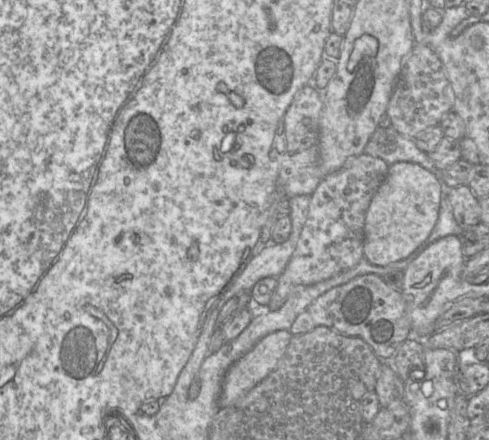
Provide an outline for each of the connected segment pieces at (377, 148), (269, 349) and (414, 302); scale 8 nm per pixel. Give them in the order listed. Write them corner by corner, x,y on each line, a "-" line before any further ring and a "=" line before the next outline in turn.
378,126
366,144
364,153
383,159
388,165
399,161
417,163
441,181
442,171
433,164
429,155
420,150
411,138
399,133
392,126
=
289,330
272,332
237,360
224,377
219,407
234,405
265,379
278,366
291,338
=
455,235
442,237
425,248
404,270
401,292
411,319
412,335
425,340
436,331
436,322
446,307
471,291
471,283
462,278
466,258
462,253
461,238

